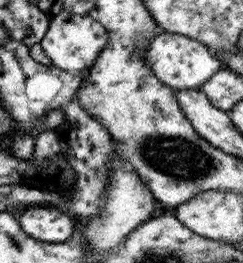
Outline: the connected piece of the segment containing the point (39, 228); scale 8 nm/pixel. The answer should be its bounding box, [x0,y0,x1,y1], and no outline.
[18,205,73,244]

